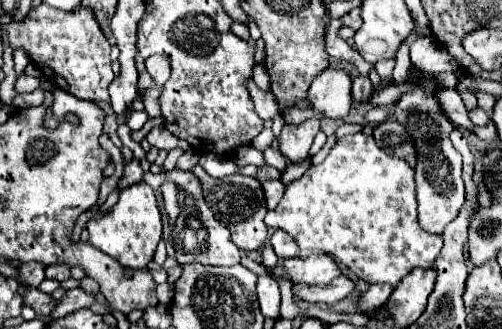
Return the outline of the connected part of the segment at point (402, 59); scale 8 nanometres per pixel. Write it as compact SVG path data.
M412 33L412 35L410 35L410 41L404 43L404 45L400 47L400 51L398 51L398 55L396 55L396 67L394 67L394 83L402 83L402 81L408 79L408 69L412 67L408 51L410 51L410 43L416 41L416 39L418 39L416 33Z

